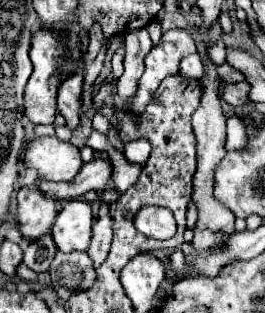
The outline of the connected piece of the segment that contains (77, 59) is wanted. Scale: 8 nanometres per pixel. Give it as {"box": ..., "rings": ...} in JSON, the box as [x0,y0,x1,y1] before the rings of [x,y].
{"box":[25,26,85,124],"rings":[[[43,26],[33,34],[31,40],[31,62],[33,62],[33,74],[25,88],[25,116],[35,124],[53,124],[57,114],[57,92],[63,80],[67,80],[71,74],[85,68],[83,62],[85,52],[81,50],[81,38],[73,30],[57,30]]]}

